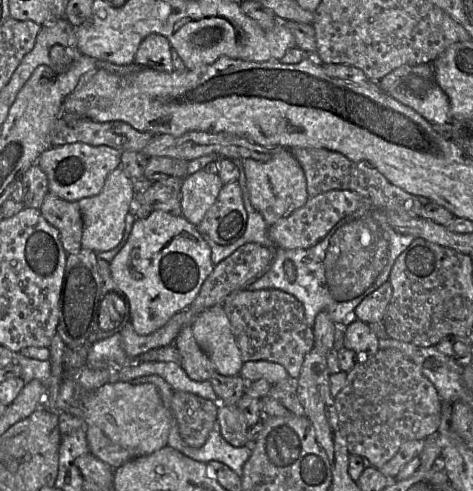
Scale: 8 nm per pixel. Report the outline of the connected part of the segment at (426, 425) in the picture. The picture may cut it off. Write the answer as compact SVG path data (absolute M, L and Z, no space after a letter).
M394 348L379 349L371 357L359 358L347 372L346 384L334 397L334 404L350 455L365 457L371 466L378 469L394 457L403 443L425 440L428 436L437 434L440 425L442 401L435 386L413 361Z

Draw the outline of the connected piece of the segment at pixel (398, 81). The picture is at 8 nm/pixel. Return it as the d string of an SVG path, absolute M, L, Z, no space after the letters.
M430 63L402 65L380 79L377 84L383 92L412 108L430 123L452 121L449 97L434 80L434 69Z

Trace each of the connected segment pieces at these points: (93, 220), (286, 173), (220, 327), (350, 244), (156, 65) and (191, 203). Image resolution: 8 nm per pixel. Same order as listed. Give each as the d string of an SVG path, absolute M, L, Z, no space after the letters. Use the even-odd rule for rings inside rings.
M119 166L108 175L102 190L97 195L83 198L77 202L83 219L81 244L83 249L99 253L109 251L121 242L125 229L125 217L135 195L133 181Z
M282 149L266 161L245 158L241 163L246 176L250 202L268 225L288 217L307 201L309 195L304 172L289 149Z
M215 305L199 314L192 328L197 344L219 374L240 374L243 358L222 305Z
M375 207L358 210L341 219L323 239L308 249L274 248L269 269L247 285L247 289L279 289L293 295L302 303L305 321L311 328L321 311L326 311L337 326L344 326L359 303L389 279L395 260L413 240L412 235L395 232L385 212ZM287 260L295 266L293 282L287 280L284 271Z
M150 34L141 42L134 62L141 67L148 67L158 72L174 71L171 45L168 39L160 34Z
M200 169L183 179L181 187L182 216L197 226L216 200L224 184L217 174Z

